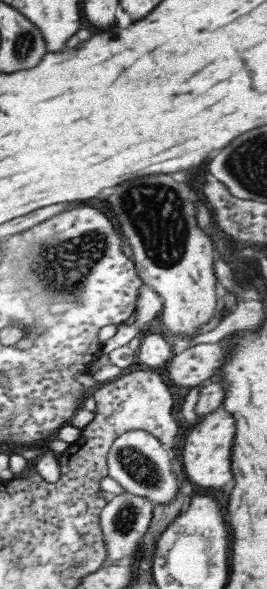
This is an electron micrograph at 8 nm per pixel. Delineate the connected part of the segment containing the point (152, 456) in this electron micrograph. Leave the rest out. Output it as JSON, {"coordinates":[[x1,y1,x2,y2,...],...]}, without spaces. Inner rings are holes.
{"coordinates":[[141,430,130,431,120,435,111,448,109,477,125,491,148,499,152,505,164,505,176,497,176,491,179,489,170,464,170,455,162,449,162,445,153,435]]}

